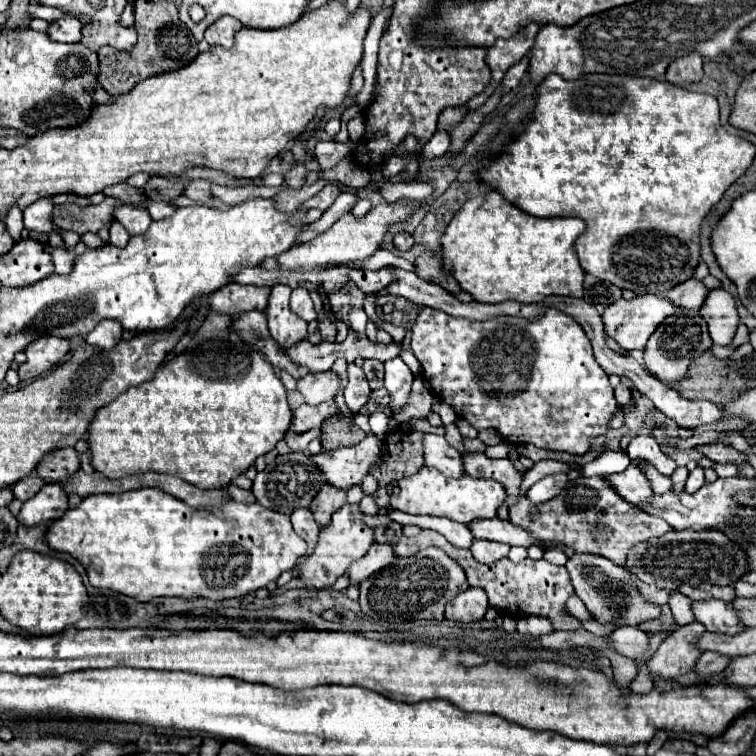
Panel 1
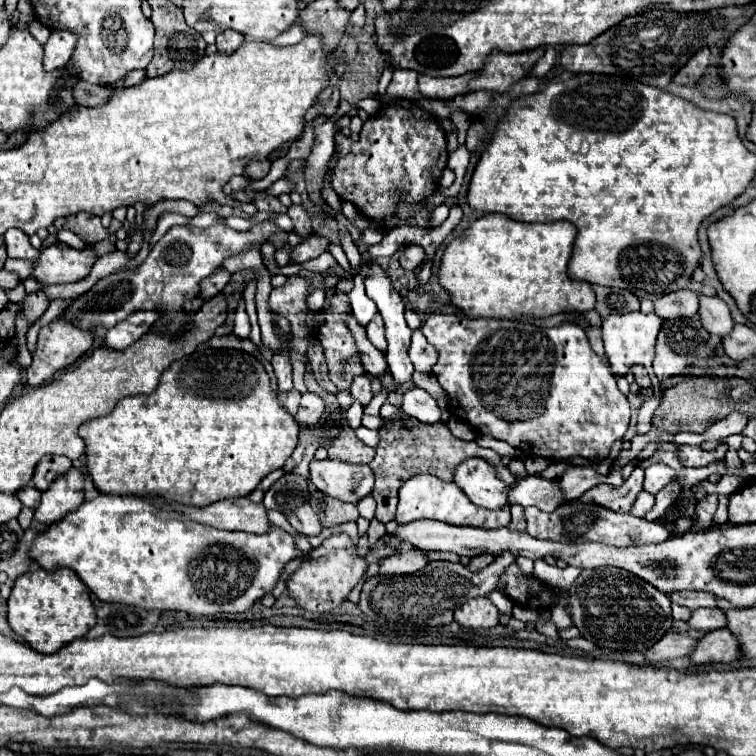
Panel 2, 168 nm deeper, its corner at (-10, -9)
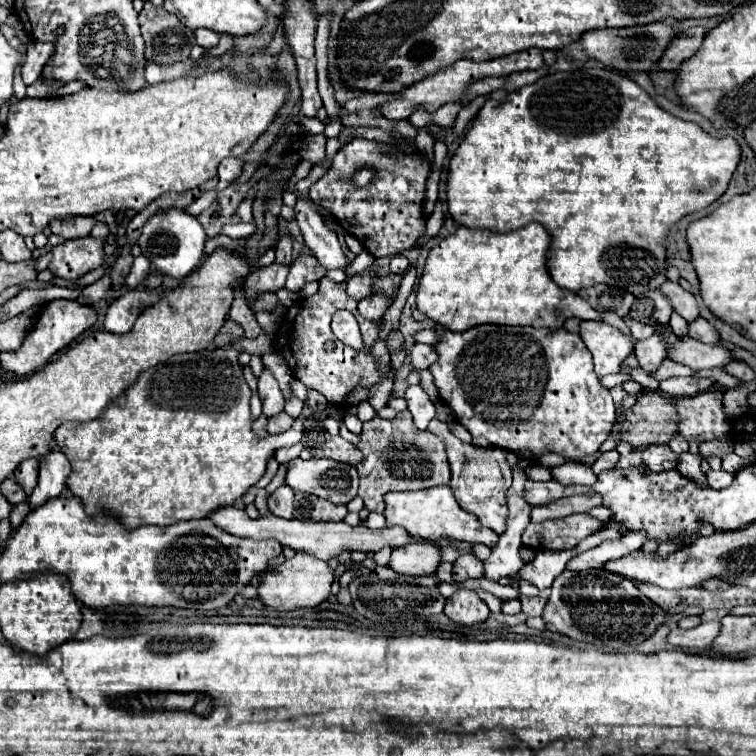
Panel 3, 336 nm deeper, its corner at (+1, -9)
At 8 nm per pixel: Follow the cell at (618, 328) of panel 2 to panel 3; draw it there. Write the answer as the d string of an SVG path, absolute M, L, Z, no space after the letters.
M579 323L579 335L593 355L595 373L605 377L609 373L619 373L621 361L631 353L631 341L615 327L607 323Z

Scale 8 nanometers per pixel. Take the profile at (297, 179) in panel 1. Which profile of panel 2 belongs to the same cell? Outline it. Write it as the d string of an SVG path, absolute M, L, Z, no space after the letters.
M292 205L288 209L288 217L294 221L294 231L300 235L308 235L312 231L312 215L304 205Z

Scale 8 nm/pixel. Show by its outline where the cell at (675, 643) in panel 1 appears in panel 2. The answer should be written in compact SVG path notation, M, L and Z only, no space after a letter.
M722 627L698 639L694 651L690 653L690 665L730 663L738 659L738 655L740 649L736 647L736 639L732 639L732 633L726 627Z

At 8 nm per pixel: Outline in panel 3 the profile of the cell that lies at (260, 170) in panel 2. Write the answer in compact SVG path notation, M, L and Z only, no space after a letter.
M223 159L223 163L217 167L217 175L219 175L217 189L221 191L221 189L229 187L231 181L241 175L241 169L243 169L243 161L241 159Z

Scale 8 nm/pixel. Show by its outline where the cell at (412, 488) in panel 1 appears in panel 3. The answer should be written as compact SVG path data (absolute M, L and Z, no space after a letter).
M447 485L443 487L431 487L423 491L403 491L403 493L387 493L385 495L385 511L387 527L403 527L409 535L419 539L451 539L451 541L469 541L469 543L483 543L487 547L497 545L497 535L483 527L479 519L467 511L463 511L451 489Z

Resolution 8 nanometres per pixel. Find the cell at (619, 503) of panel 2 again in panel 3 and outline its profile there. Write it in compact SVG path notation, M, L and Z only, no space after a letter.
M595 491L583 493L583 495L571 495L571 497L561 497L557 501L551 501L545 507L533 507L531 511L531 521L533 523L541 523L547 519L559 519L559 517L567 517L573 513L587 513L589 509L601 505L601 495L597 495Z

